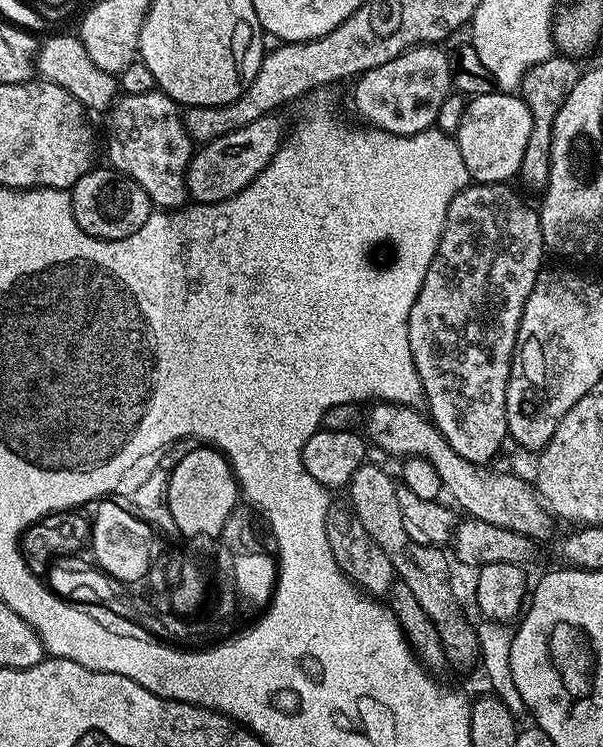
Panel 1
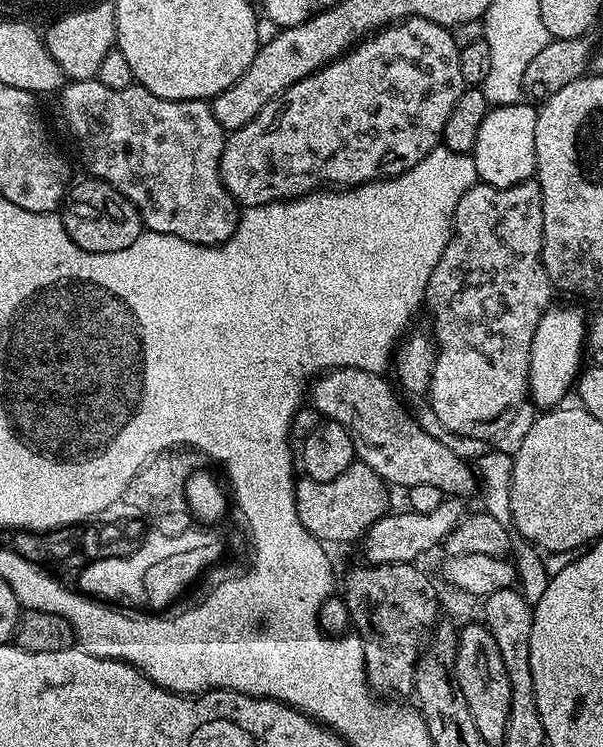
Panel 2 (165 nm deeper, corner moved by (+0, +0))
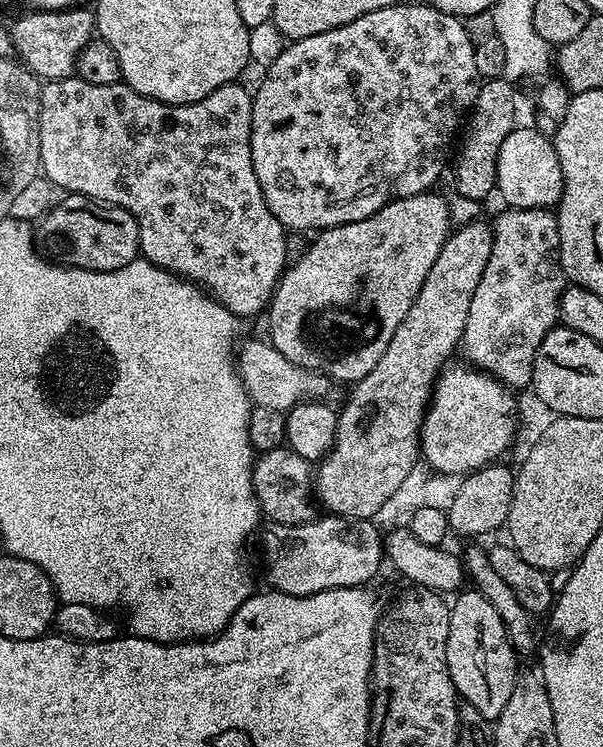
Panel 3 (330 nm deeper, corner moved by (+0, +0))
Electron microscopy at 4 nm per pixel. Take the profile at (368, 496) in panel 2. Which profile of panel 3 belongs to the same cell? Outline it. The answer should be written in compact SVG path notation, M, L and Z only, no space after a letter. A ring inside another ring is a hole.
M287 447L261 452L255 457L252 465L252 489L261 513L271 523L307 524L317 515L313 465Z

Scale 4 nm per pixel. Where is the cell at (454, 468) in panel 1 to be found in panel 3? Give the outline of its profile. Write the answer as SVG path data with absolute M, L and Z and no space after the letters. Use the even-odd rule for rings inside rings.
M263 339L242 340L235 349L234 363L244 389L248 392L248 399L255 407L278 410L286 414L295 404L324 402L329 399L327 396L331 394L334 384L328 377L302 366L294 366L294 362L282 358L282 354L278 354L278 350L274 350L271 343Z

